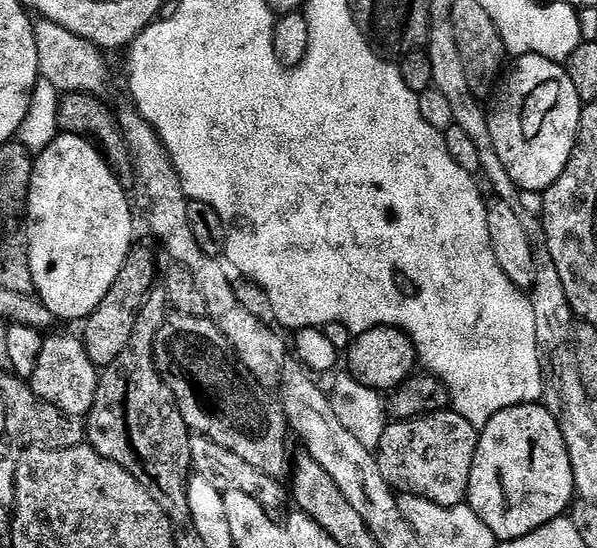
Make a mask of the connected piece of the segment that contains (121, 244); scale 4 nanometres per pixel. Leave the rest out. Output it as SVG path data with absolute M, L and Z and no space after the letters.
M61 132L57 138L43 150L35 160L35 171L31 177L31 193L28 196L28 217L35 223L32 231L32 244L29 248L31 255L31 274L34 275L35 292L45 301L45 305L55 318L72 321L76 315L84 313L82 316L89 317L97 310L101 301L110 292L114 283L119 279L123 270L127 266L128 255L134 243L136 233L136 219L134 217L134 207L130 195L119 177L114 173L109 163L103 155L98 152L97 147L86 138L85 134Z

